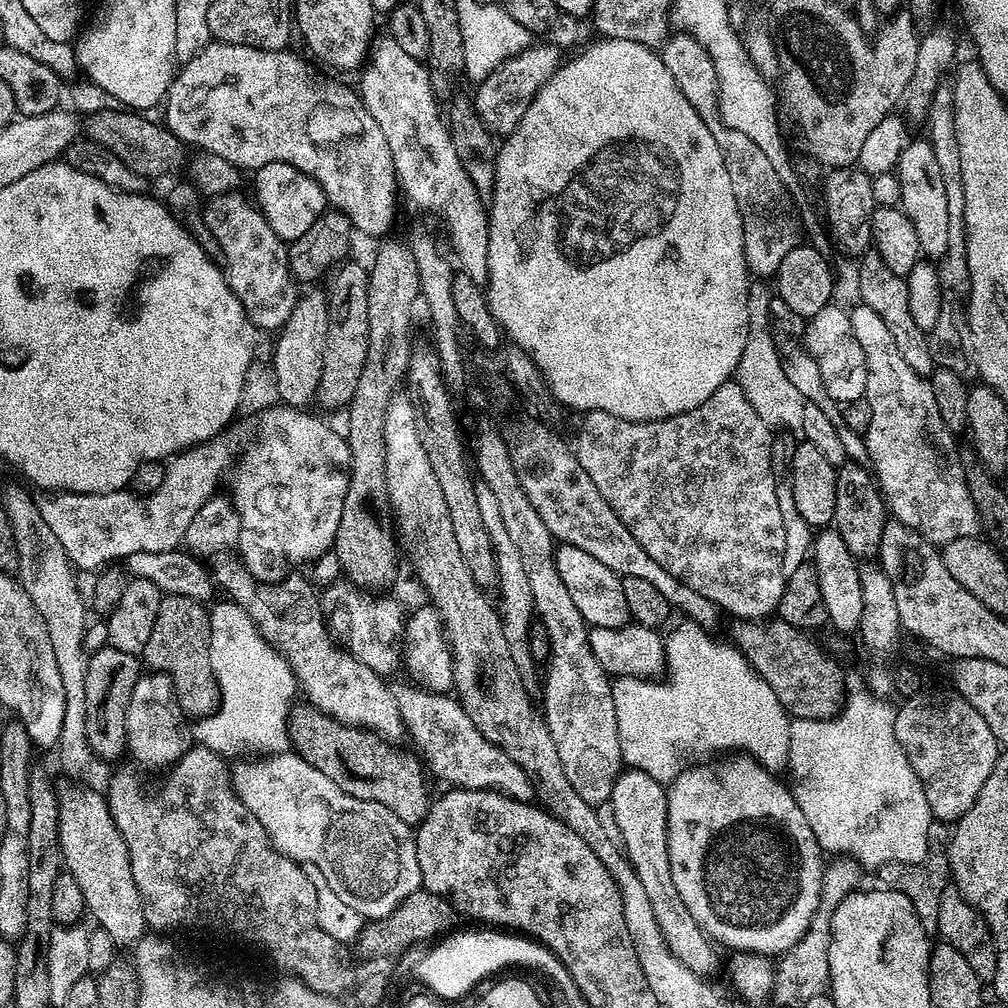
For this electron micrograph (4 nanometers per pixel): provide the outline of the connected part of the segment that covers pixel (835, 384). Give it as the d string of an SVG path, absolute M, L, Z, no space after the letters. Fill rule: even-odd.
M831 304L812 316L805 325L805 344L808 352L814 354L818 368L822 372L824 385L837 403L846 404L863 399L868 367L862 346L853 335L845 309L842 310L838 304Z

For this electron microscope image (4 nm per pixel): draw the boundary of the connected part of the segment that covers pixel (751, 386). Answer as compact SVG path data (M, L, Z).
M752 282L748 285L748 337L742 350L742 358L734 373L734 383L742 386L742 394L754 406L758 418L776 430L796 430L804 427L806 401L802 394L786 378L782 371L782 362L778 362L778 350L774 348L774 338L770 330L770 302L774 298L771 287L764 282Z

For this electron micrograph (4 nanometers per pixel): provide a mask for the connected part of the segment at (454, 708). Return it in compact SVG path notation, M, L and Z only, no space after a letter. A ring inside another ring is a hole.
M424 686L413 687L397 687L394 693L407 735L410 738L412 735L415 751L422 757L429 773L432 771L448 786L489 788L515 800L528 802L533 799L533 777L525 773L517 762L512 762L494 742L482 736L455 695L432 692Z

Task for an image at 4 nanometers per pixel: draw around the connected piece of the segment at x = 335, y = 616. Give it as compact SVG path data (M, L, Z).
M347 582L330 585L322 600L328 631L340 648L383 678L390 677L396 667L401 667L406 612L400 609L398 601L391 600L388 594L365 592Z

